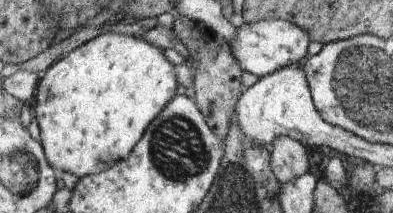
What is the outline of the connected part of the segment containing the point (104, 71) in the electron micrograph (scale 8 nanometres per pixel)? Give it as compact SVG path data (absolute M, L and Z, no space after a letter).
M126 33L99 34L54 62L41 74L34 97L40 138L49 164L77 178L101 173L127 159L155 119L177 97L177 67L167 61L163 49Z

